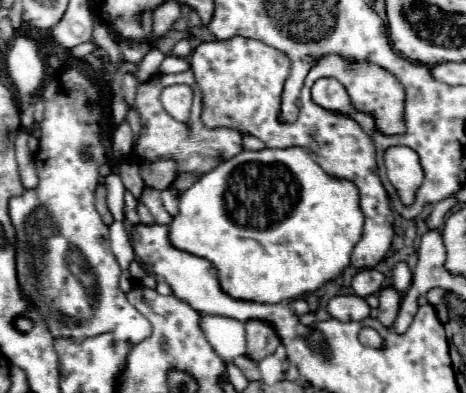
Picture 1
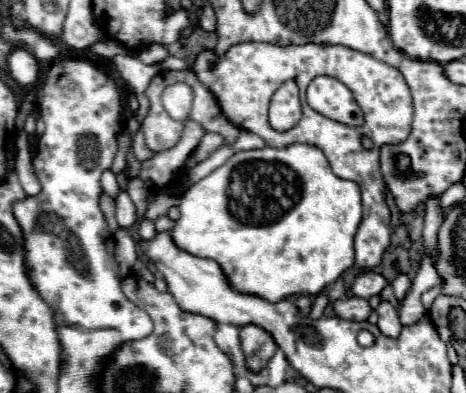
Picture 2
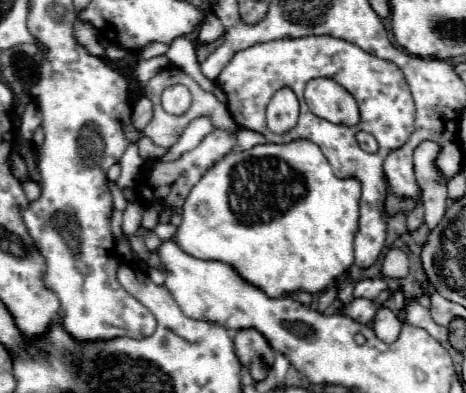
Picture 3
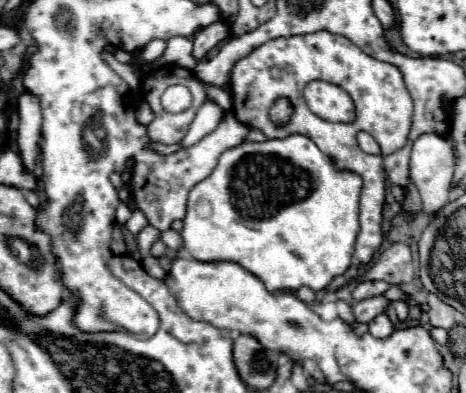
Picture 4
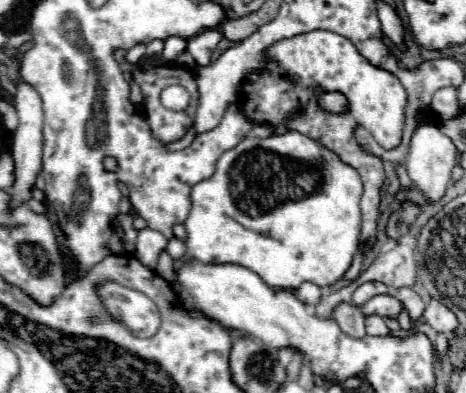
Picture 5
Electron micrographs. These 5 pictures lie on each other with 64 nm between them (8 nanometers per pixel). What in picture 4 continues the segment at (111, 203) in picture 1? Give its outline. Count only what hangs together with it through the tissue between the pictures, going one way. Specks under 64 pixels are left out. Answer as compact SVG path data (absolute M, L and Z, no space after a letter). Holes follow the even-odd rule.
M132 210L132 216L130 216L130 220L126 222L126 230L128 230L130 234L138 234L142 228L146 228L146 224L148 224L148 220L144 218L144 214L142 214L140 210Z

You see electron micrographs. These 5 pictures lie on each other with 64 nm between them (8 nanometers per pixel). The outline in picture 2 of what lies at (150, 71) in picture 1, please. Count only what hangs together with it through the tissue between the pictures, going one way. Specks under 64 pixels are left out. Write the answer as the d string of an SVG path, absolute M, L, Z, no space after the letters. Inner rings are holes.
M150 44L150 46L142 48L142 52L138 54L138 58L140 58L144 64L162 62L166 56L168 56L168 50L166 50L166 46L162 46L162 44Z

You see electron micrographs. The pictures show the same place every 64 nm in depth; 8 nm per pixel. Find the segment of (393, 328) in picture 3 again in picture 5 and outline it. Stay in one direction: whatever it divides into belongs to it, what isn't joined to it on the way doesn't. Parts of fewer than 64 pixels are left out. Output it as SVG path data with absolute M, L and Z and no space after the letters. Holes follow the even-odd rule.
M366 316L366 334L370 336L388 336L390 330L384 324L384 318L380 316Z

